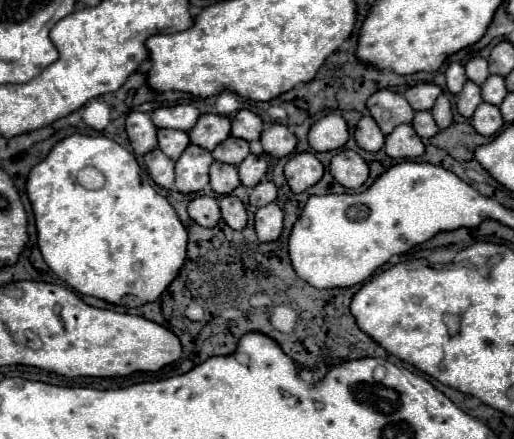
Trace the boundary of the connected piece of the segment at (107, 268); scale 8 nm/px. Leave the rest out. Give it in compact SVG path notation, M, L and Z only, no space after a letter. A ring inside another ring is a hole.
M73 134L63 138L49 156L39 162L27 178L27 196L33 206L39 232L39 250L49 268L67 282L75 292L101 298L109 304L139 308L155 302L167 286L177 278L187 252L187 230L177 212L149 182L135 156L105 136ZM85 166L95 166L105 174L105 188L85 190L77 182L77 174Z

